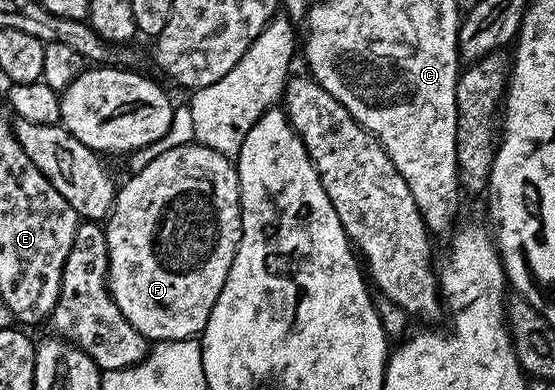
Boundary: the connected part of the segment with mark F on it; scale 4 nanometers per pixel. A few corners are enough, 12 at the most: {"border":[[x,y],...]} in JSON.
{"border":[[188,143],[116,190],[109,294],[150,342],[205,332],[237,166]]}

